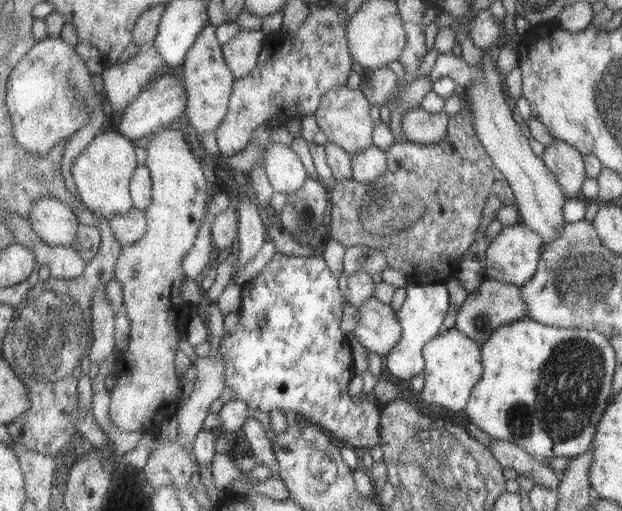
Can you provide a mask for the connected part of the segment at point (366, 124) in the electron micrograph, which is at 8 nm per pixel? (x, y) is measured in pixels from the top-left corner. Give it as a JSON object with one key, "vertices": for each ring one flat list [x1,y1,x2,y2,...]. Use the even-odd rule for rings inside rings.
{"vertices":[[341,86,325,95,314,116,320,130,327,135,329,141,355,156,373,146,373,128,376,122,369,116,371,105,370,99,360,89,351,90,347,86]]}

